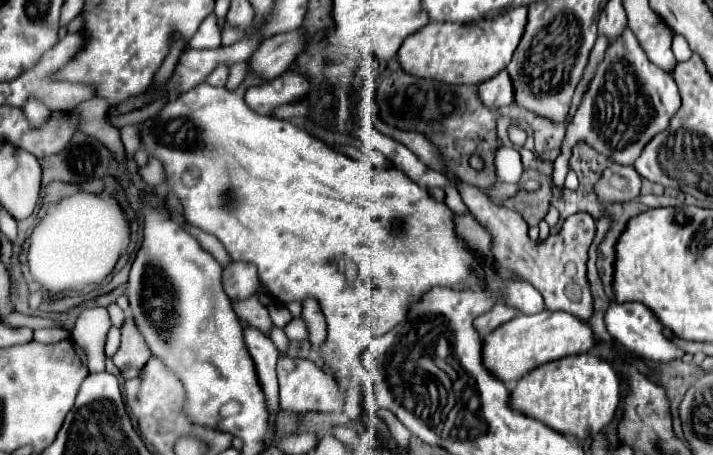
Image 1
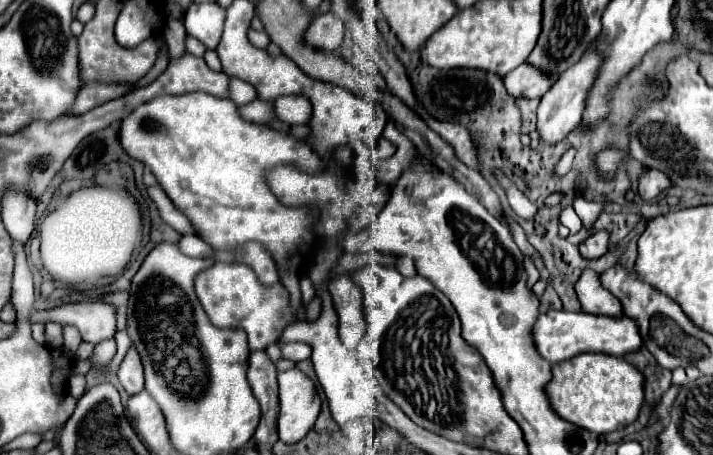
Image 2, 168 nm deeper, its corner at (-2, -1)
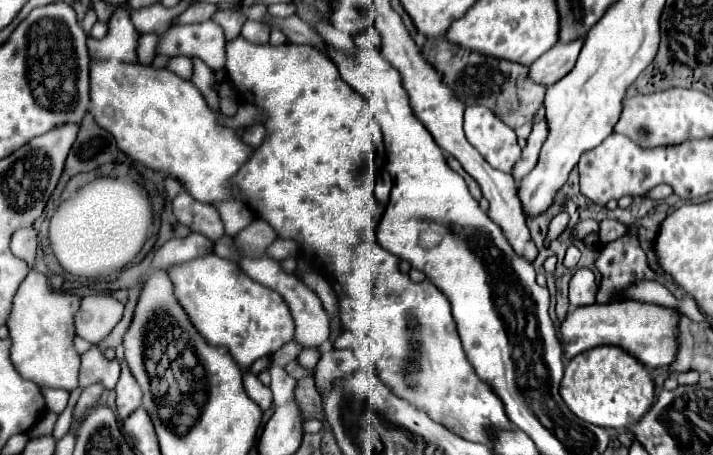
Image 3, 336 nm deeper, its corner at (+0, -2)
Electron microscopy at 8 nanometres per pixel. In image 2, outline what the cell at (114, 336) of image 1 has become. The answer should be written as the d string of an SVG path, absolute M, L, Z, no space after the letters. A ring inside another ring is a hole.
M106 339L102 343L96 345L94 349L94 357L92 357L92 365L106 365L116 353L116 341L114 339Z

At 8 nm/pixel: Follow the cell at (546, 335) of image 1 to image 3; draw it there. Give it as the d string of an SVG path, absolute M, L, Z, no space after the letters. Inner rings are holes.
M624 300L612 304L580 306L568 312L566 318L560 322L558 338L566 360L572 360L580 352L586 352L596 346L618 346L636 360L640 360L642 364L646 364L648 368L664 368L672 362L676 354L676 326L678 326L676 308L662 308L638 300Z

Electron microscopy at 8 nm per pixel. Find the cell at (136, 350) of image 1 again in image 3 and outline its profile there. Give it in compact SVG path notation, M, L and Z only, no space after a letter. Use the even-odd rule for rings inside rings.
M122 362L122 374L120 374L120 380L116 384L116 408L118 408L118 416L124 420L140 404L142 404L142 390L140 390L136 378L132 376L130 368L126 366L126 362Z

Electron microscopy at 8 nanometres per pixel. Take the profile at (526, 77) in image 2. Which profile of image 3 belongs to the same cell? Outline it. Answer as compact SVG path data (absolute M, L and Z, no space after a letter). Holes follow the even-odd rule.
M582 40L570 42L568 46L556 44L554 48L550 48L546 54L542 54L536 62L528 66L530 80L542 88L548 88L560 78L564 78L576 64L576 54L580 52L580 46Z

